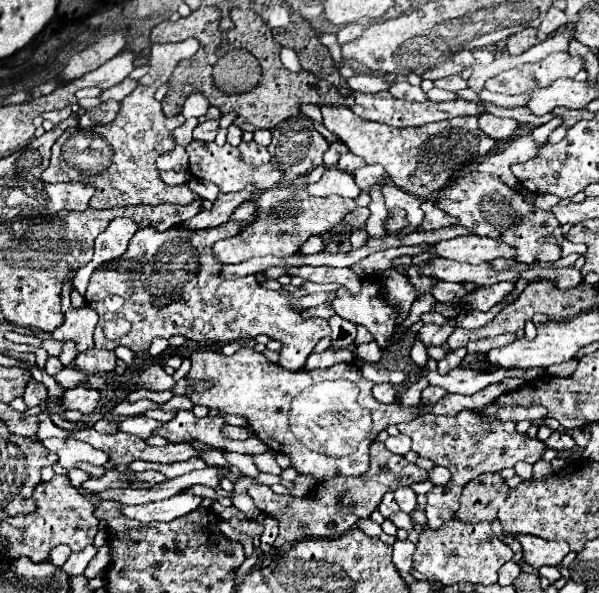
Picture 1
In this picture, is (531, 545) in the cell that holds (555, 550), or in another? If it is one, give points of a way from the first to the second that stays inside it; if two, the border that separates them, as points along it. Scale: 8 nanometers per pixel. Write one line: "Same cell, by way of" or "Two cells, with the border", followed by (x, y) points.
Same cell, by way of (543, 552)

